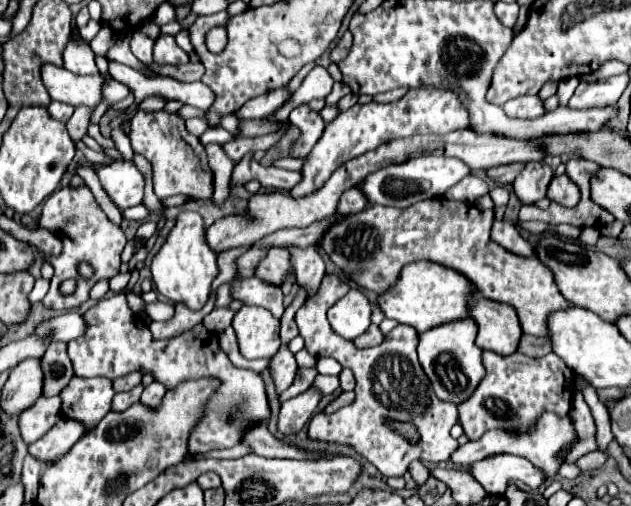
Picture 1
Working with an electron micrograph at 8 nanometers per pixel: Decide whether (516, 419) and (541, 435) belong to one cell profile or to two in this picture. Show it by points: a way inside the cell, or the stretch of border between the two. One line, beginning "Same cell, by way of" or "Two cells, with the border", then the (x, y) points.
Two cells, with the border (499, 429), (504, 429), (506, 432), (511, 433), (529, 433), (533, 429), (533, 425), (536, 425), (537, 421), (541, 418), (541, 413), (543, 413)

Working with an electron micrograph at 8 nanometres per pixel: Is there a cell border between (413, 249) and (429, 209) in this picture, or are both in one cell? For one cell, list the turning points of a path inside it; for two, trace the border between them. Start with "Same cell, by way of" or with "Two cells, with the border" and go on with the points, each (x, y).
Same cell, by way of (435, 222)

